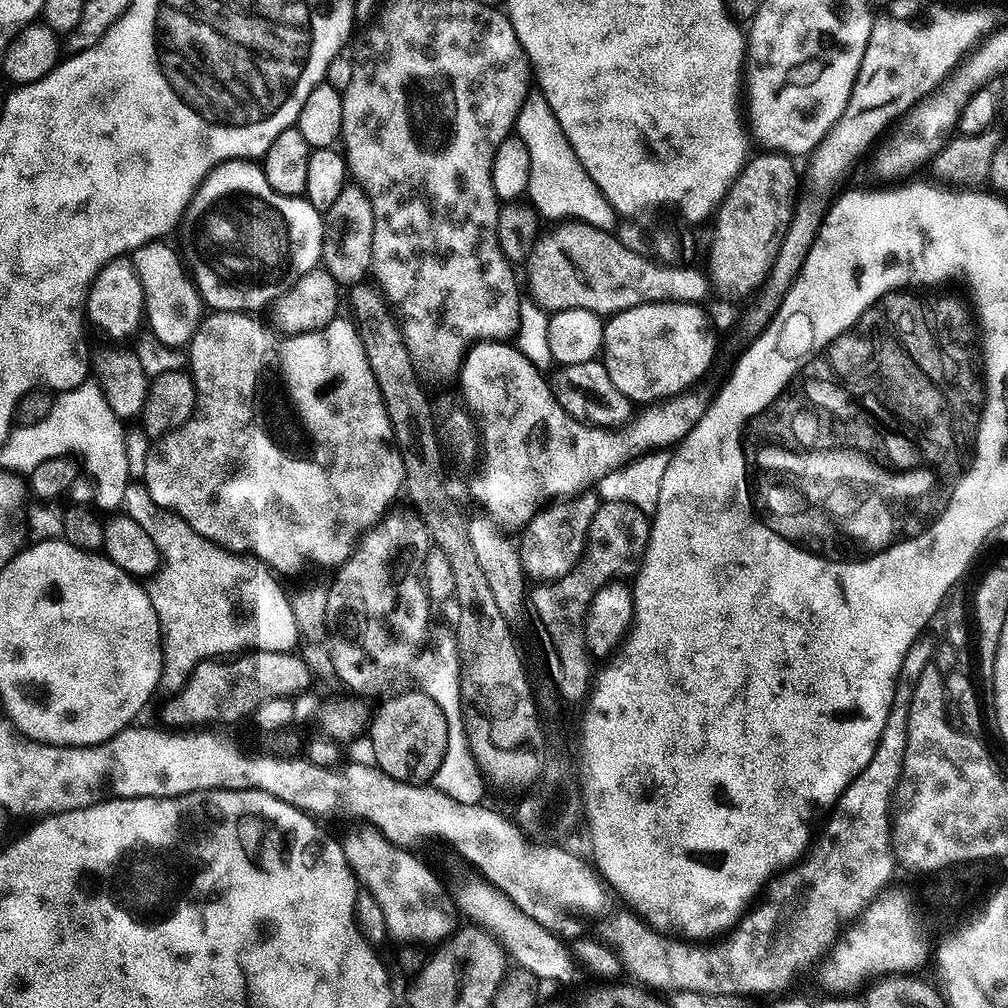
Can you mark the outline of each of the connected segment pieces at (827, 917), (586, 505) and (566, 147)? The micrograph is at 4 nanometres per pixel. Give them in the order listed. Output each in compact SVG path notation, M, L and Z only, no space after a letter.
M922 634L914 642L914 646L906 650L906 658L902 658L900 676L896 679L894 702L888 711L886 726L882 726L874 758L870 758L870 762L866 762L866 766L857 774L854 782L846 786L846 790L831 809L832 817L825 822L821 832L819 829L807 855L794 867L768 881L762 899L751 911L740 917L736 927L731 931L730 940L720 942L725 944L720 944L717 948L693 946L683 938L657 932L631 910L612 912L599 917L598 922L603 925L620 924L620 940L616 940L612 952L620 957L621 969L625 973L629 972L633 976L629 976L633 981L660 994L675 994L683 990L699 991L702 980L726 982L725 993L749 998L756 998L759 992L780 990L786 987L802 968L808 967L814 960L819 961L836 943L842 929L851 924L885 888L889 887L891 880L888 879L891 878L892 871L897 871L898 868L890 843L890 807L896 783L900 781L902 774L906 730L910 718L910 698L914 694L918 678L922 678L922 670L926 670L926 666L932 663L936 645L935 639L931 640L928 634Z
M585 490L571 498L566 498L536 513L523 531L518 547L521 564L525 573L535 583L551 583L571 570L580 561L584 545L588 542L588 531L596 511L600 509L601 499L595 491Z
M539 90L529 91L528 97L524 99L514 132L526 142L526 148L530 150L527 199L545 221L560 222L569 218L581 220L604 232L615 229L618 221L616 209L610 206L602 190L598 190L594 178L590 178L578 154L574 154L562 126L558 124L558 118L554 116L554 110L550 108L550 102Z

